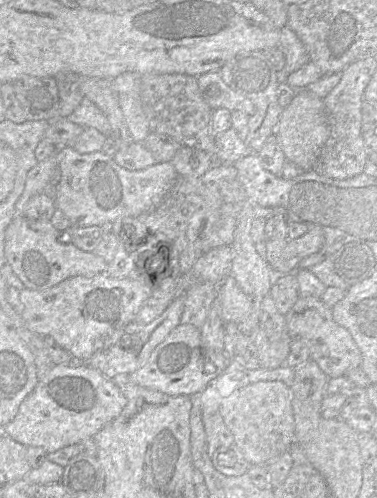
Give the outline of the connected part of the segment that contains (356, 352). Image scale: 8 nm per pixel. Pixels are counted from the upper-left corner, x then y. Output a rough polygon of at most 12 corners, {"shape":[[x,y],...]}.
{"shape":[[300,296],[287,313],[328,379],[361,366],[350,332],[322,299]]}

